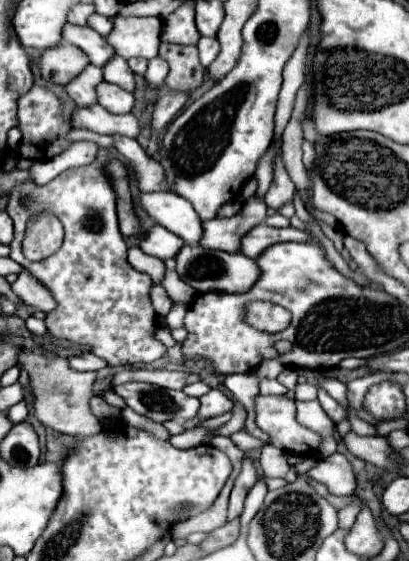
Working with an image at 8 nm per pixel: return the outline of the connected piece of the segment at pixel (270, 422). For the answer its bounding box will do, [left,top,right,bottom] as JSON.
[255,396,319,455]

